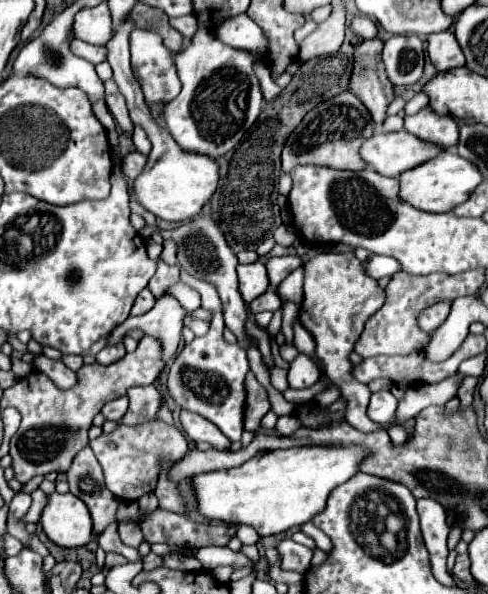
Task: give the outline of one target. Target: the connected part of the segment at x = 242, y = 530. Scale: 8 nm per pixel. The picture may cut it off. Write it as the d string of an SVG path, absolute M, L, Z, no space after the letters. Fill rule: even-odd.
M239 525L237 527L237 537L239 537L239 541L243 543L243 545L251 545L251 543L257 543L259 541L259 535L249 527L249 525Z

